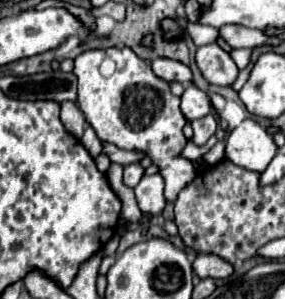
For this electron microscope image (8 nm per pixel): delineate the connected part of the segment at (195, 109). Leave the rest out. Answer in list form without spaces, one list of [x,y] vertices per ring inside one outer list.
[[[189,83],[185,87],[185,93],[181,95],[181,111],[189,121],[201,119],[211,113],[211,103],[207,99],[207,93]]]

